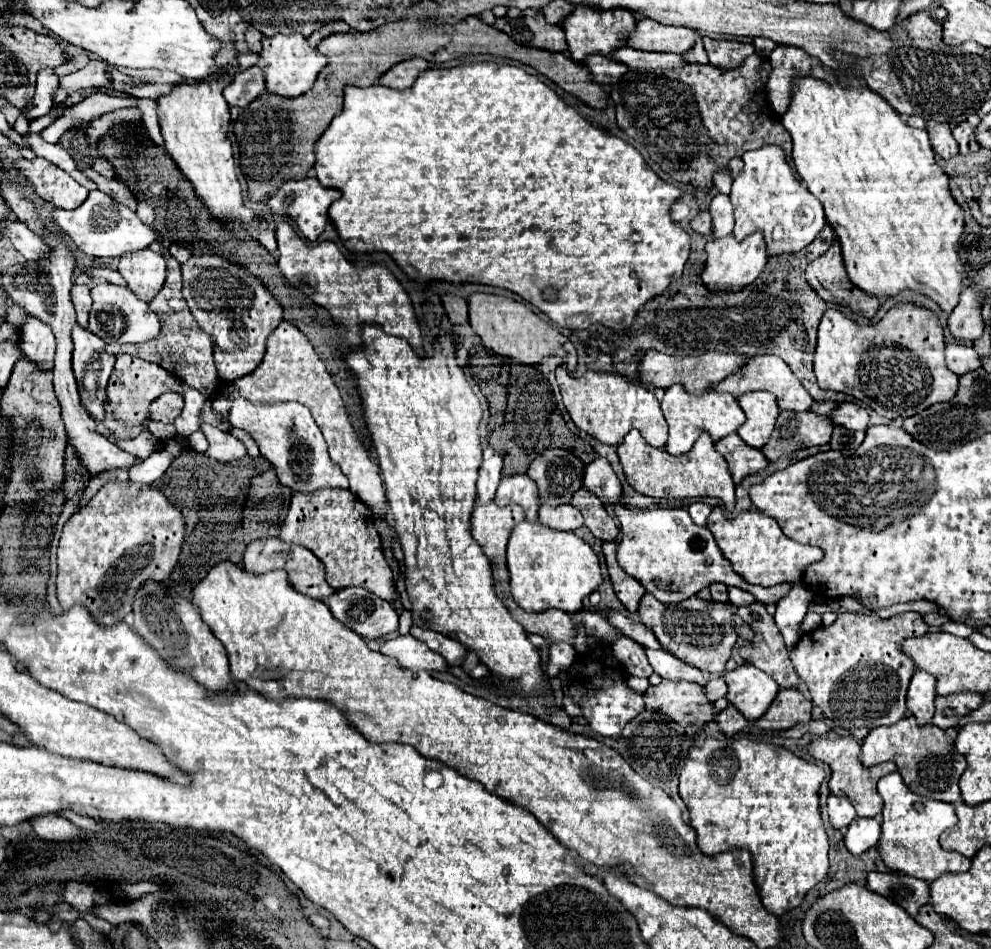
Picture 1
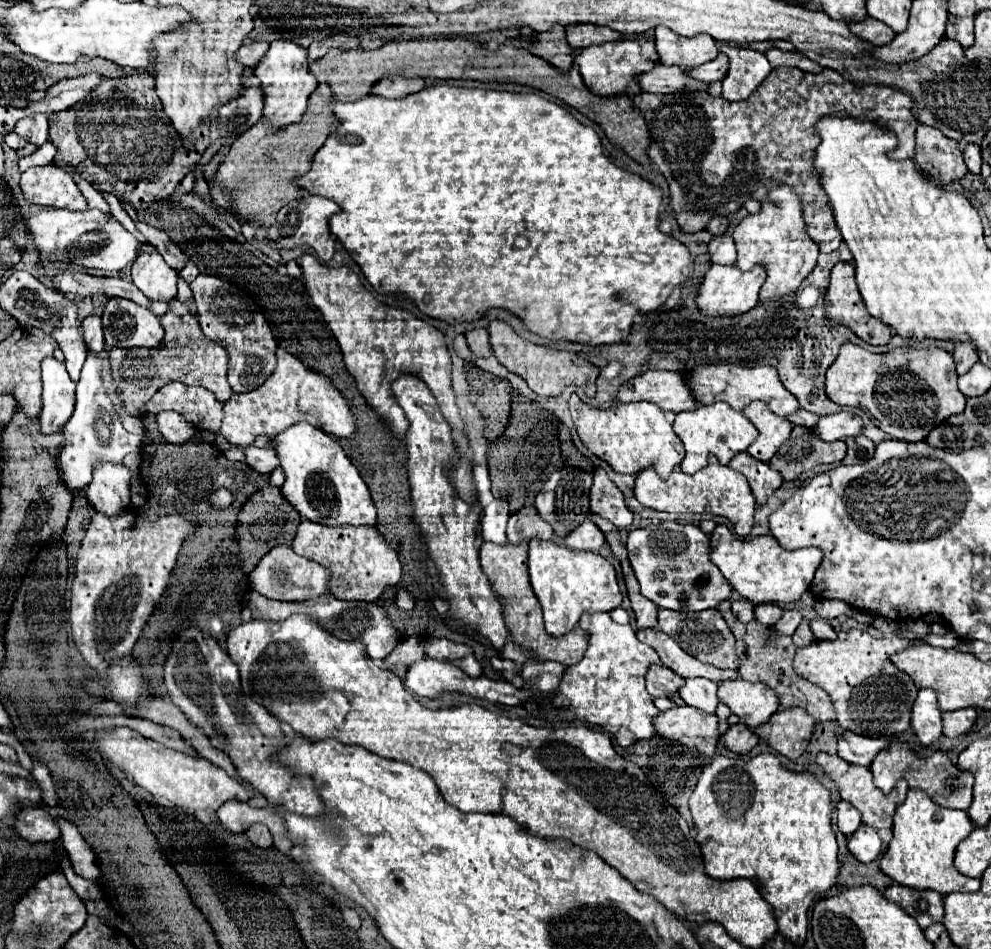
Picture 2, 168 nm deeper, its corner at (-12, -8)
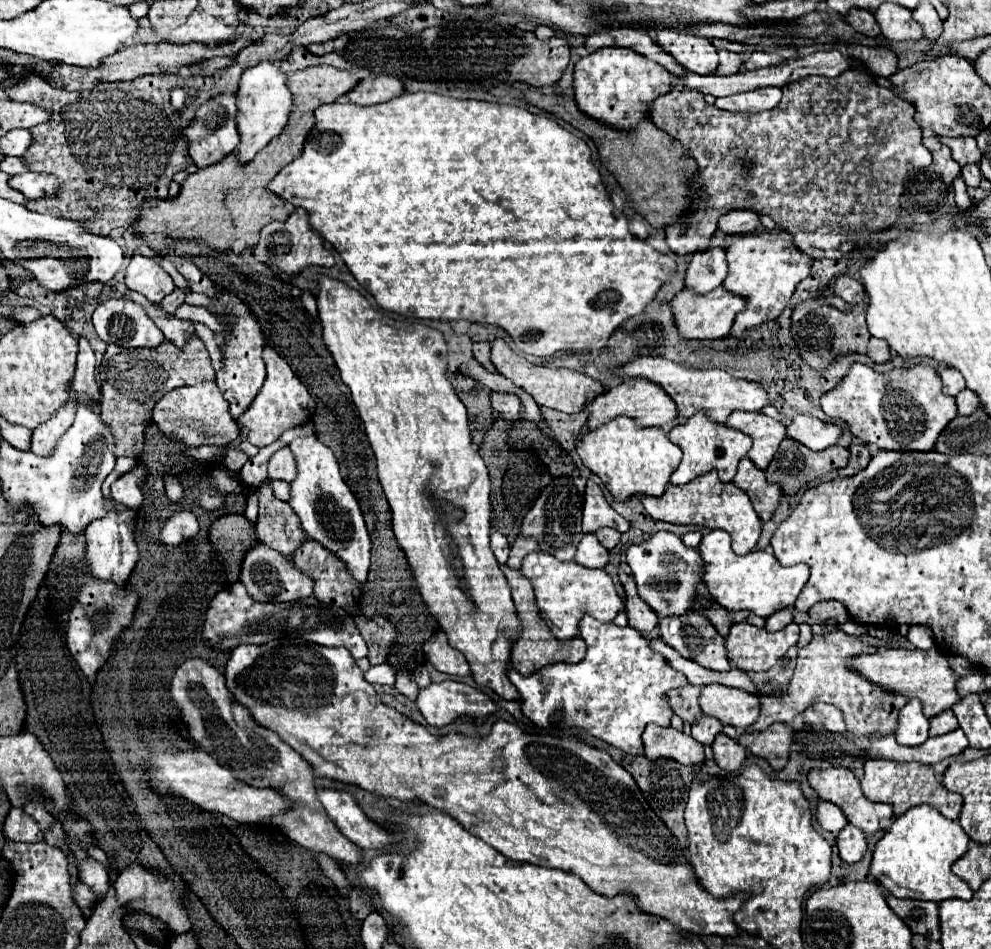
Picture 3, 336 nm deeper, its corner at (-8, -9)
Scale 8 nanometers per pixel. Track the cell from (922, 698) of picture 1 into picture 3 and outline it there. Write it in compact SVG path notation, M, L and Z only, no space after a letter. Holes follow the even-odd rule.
M908 700L908 704L898 714L894 736L904 746L918 746L928 740L928 718L922 714L922 704Z

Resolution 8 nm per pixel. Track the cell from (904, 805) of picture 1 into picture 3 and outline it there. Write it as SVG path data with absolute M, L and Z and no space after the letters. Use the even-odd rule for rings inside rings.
M916 806L894 818L892 830L878 840L870 864L870 874L892 896L898 898L930 900L936 904L950 898L970 900L970 886L960 882L960 878L956 878L956 874L950 870L950 866L968 852L968 844L970 838L964 834L958 820L942 818L932 806Z

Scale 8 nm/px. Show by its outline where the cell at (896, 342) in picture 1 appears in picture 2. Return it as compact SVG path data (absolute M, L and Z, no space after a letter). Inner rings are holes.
M844 343L836 361L830 365L826 373L826 395L834 399L838 405L850 405L864 409L876 425L886 431L892 439L900 441L924 441L934 425L940 425L946 417L954 413L962 413L966 407L966 395L956 385L956 369L954 357L946 349L940 347L926 347L926 349L912 349L912 347L896 347L888 353L870 353L860 345Z

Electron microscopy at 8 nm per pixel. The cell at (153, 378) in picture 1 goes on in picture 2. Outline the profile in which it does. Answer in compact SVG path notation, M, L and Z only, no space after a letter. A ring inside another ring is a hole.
M170 381L160 387L154 397L144 405L146 413L160 413L172 409L184 415L196 429L218 431L222 421L222 401L202 387L190 387L178 381Z

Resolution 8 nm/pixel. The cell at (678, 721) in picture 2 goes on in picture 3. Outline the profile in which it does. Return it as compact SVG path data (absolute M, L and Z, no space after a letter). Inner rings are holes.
M648 724L642 734L644 756L648 760L670 758L684 766L694 766L704 762L704 746L694 742L692 736L674 730L672 726L660 728L656 724Z

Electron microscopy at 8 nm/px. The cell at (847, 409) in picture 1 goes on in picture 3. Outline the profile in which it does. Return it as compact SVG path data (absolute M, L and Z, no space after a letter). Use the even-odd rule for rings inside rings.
M794 416L792 424L788 426L788 436L804 446L808 446L810 450L826 450L828 446L834 446L838 436L840 436L840 428L834 424L826 424L818 418L812 416Z

